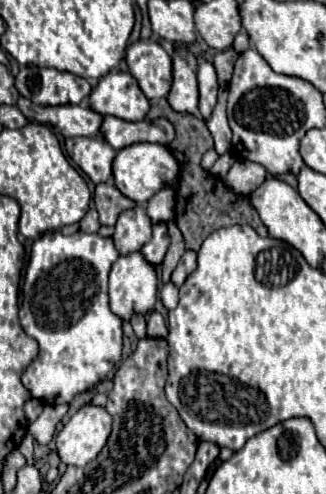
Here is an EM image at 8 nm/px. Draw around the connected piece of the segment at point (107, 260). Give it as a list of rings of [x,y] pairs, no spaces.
[[[47,232],[33,242],[23,282],[23,302],[19,308],[23,330],[39,344],[37,358],[23,372],[23,384],[33,398],[49,404],[67,404],[77,394],[97,386],[117,368],[123,352],[123,320],[111,312],[107,296],[107,274],[117,258],[119,252],[113,238],[103,238],[99,234],[75,232],[63,236],[61,232]]]

